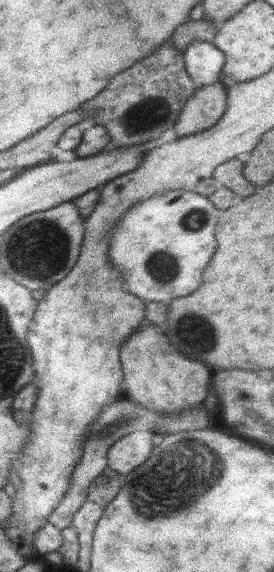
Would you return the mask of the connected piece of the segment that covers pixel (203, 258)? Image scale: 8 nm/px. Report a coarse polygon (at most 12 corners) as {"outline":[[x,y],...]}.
{"outline":[[189,191],[132,206],[109,250],[124,287],[167,304],[201,286],[215,206]]}

